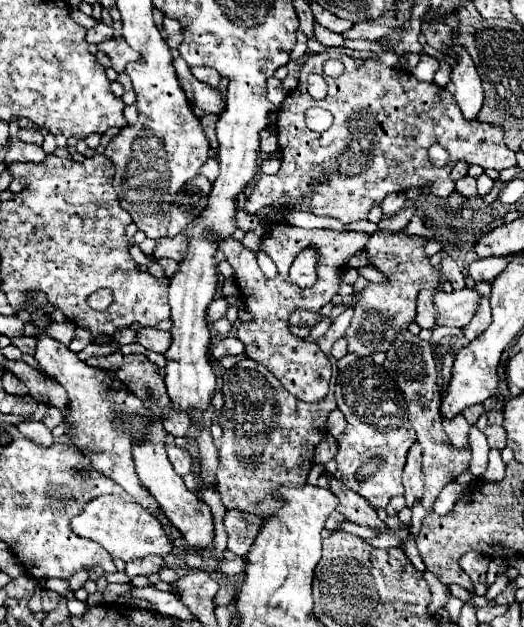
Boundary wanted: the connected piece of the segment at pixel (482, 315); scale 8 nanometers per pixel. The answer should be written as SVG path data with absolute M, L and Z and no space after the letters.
M480 297L480 303L478 303L478 309L476 309L476 315L472 317L472 321L464 327L464 335L468 341L476 339L480 333L484 333L490 325L492 317L490 317L490 301L488 297Z

